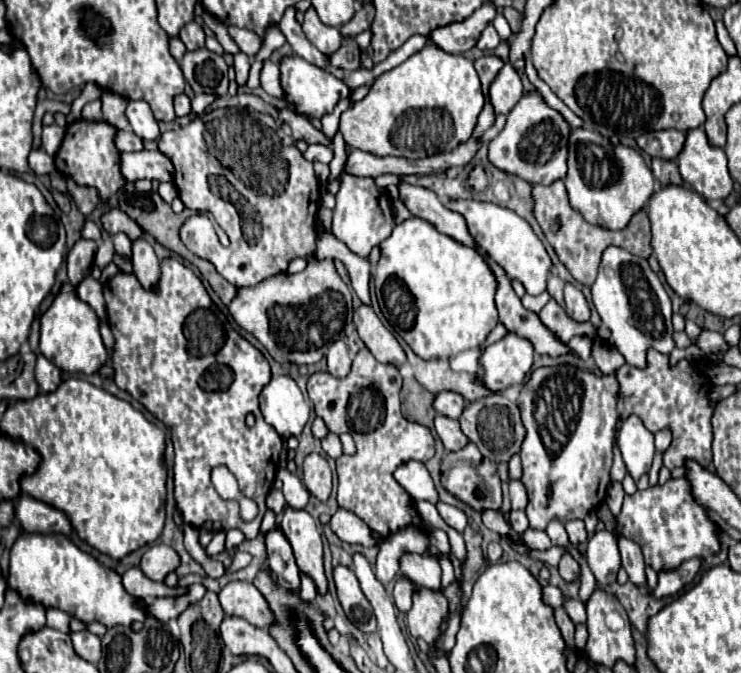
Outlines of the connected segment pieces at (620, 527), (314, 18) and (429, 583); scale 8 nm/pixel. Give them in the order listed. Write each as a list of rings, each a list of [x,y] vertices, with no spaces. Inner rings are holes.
[[[669,479],[663,487],[657,485],[635,495],[625,495],[623,509],[617,517],[617,533],[639,543],[645,563],[655,571],[675,569],[685,559],[703,559],[719,551],[717,525],[711,523],[705,511],[693,501],[687,479]]]
[[[309,7],[305,11],[303,33],[325,55],[331,55],[341,45],[341,33],[339,33],[339,29],[321,23],[321,19],[319,19],[319,15],[317,15],[317,11],[313,7]]]
[[[407,555],[401,561],[401,573],[427,589],[439,589],[441,567],[427,555]]]

